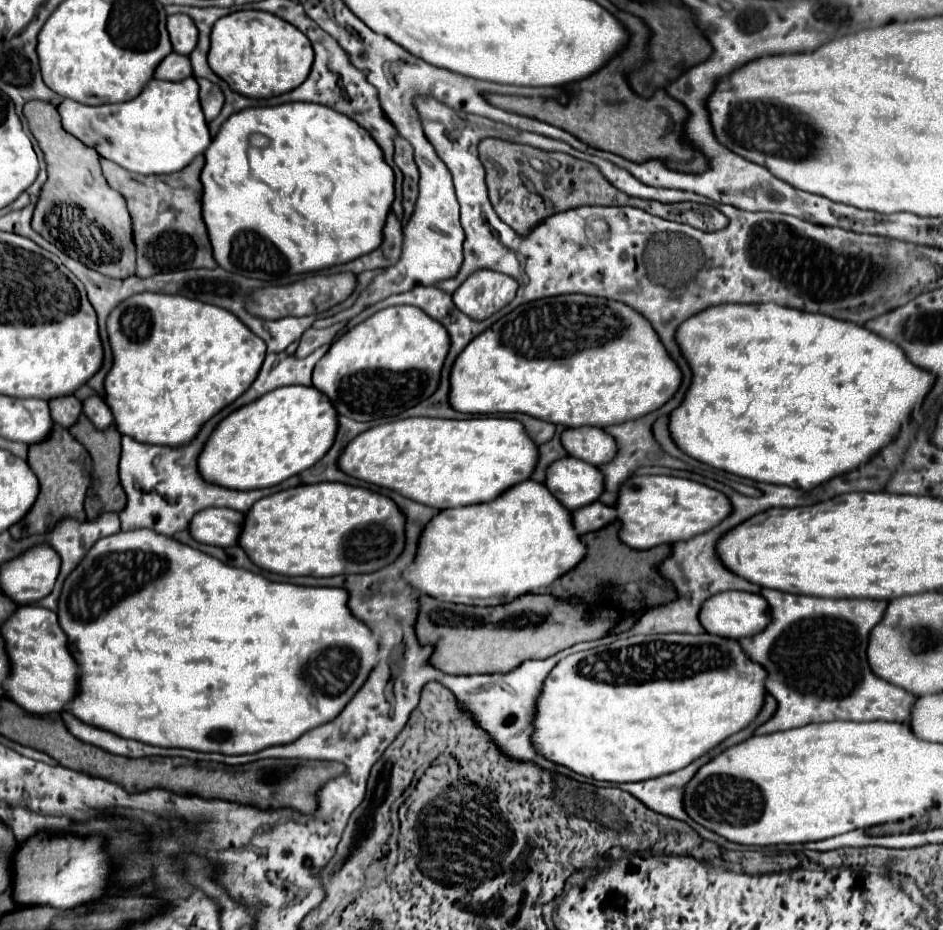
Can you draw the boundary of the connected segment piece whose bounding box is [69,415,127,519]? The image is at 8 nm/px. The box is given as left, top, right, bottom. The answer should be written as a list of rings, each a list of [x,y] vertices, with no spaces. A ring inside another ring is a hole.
[[[81,415],[77,419],[77,423],[69,431],[89,451],[89,455],[93,459],[91,485],[89,485],[87,497],[85,497],[85,513],[87,513],[87,519],[95,519],[103,511],[121,511],[125,507],[125,501],[127,501],[125,491],[123,491],[123,487],[119,483],[119,475],[117,475],[119,455],[121,455],[121,433],[115,429],[115,425],[107,427],[105,431],[97,431],[93,427],[93,423],[89,423],[89,419],[85,415]]]

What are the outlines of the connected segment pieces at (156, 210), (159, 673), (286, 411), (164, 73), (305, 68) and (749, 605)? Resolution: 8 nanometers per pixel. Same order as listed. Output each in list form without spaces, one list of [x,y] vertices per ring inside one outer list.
[[[199,155],[185,169],[171,173],[171,175],[137,175],[137,173],[125,171],[123,167],[117,167],[113,161],[101,159],[101,167],[103,167],[107,183],[127,199],[127,209],[133,217],[133,239],[135,239],[135,247],[137,247],[137,275],[139,277],[151,277],[157,273],[179,271],[179,269],[197,269],[197,267],[213,269],[213,267],[217,267],[217,261],[213,259],[213,249],[209,243],[207,227],[201,217],[203,185],[201,185],[199,175],[201,175],[203,163],[205,163],[205,157]]]
[[[149,529],[119,531],[117,535],[99,539],[85,553],[85,559],[81,559],[81,563],[67,575],[57,601],[57,617],[61,629],[67,635],[73,659],[77,659],[77,665],[81,667],[81,695],[77,695],[77,703],[73,703],[67,713],[87,725],[115,733],[123,739],[133,739],[157,747],[181,747],[193,751],[241,755],[257,753],[273,745],[293,743],[313,727],[333,721],[351,701],[351,697],[361,689],[375,665],[377,643],[373,633],[369,627],[365,627],[365,623],[351,615],[347,609],[347,597],[347,591],[337,587],[301,587],[267,581],[261,575],[255,575],[247,569],[229,567],[211,555],[191,549],[189,545],[183,545],[171,537],[157,535]]]
[[[279,387],[255,403],[235,409],[209,435],[199,467],[209,483],[233,489],[263,489],[277,485],[315,465],[333,445],[337,413],[315,387]]]
[[[179,53],[167,55],[155,71],[155,77],[165,79],[165,81],[181,81],[181,79],[187,79],[191,75],[193,75],[193,69],[191,69],[189,57],[179,55]]]
[[[237,11],[215,23],[209,65],[233,91],[251,99],[267,99],[297,89],[309,77],[313,47],[297,27],[273,13]]]
[[[723,591],[721,595],[713,595],[713,599],[705,599],[705,607],[701,607],[701,625],[711,635],[725,635],[727,639],[749,637],[769,625],[769,605],[761,595],[755,593]]]

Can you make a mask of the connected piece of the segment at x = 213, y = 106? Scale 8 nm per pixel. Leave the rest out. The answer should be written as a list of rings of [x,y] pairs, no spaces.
[[[197,79],[201,91],[199,91],[199,97],[201,97],[201,107],[203,107],[203,113],[205,113],[205,119],[207,121],[213,121],[219,113],[221,113],[221,107],[225,103],[225,97],[221,93],[221,89],[211,83],[209,79]]]

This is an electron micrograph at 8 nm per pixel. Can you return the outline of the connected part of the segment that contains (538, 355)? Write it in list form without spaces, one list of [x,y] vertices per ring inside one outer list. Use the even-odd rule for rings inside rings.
[[[559,295],[519,305],[477,335],[455,359],[449,381],[449,405],[461,413],[525,413],[568,428],[607,427],[659,409],[679,389],[681,373],[647,319],[625,303],[589,295]]]

